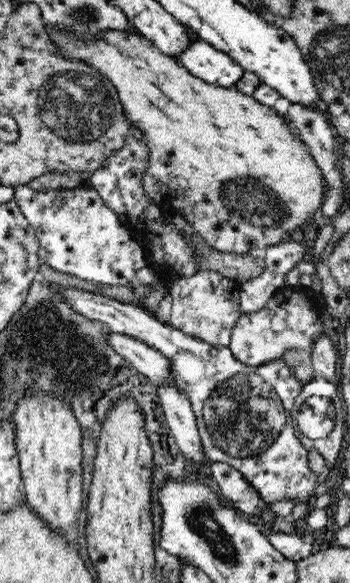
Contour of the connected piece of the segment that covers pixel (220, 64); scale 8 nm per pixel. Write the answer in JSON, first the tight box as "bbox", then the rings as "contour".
{"bbox":[176,39,244,88],"contour":[[[194,39],[176,59],[195,77],[223,88],[234,88],[244,73],[232,57],[199,39]]]}

